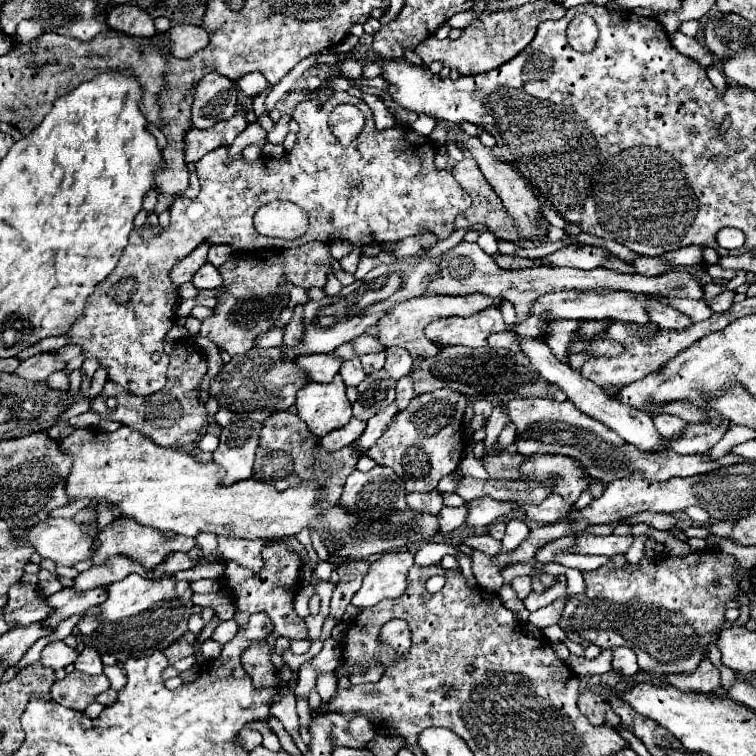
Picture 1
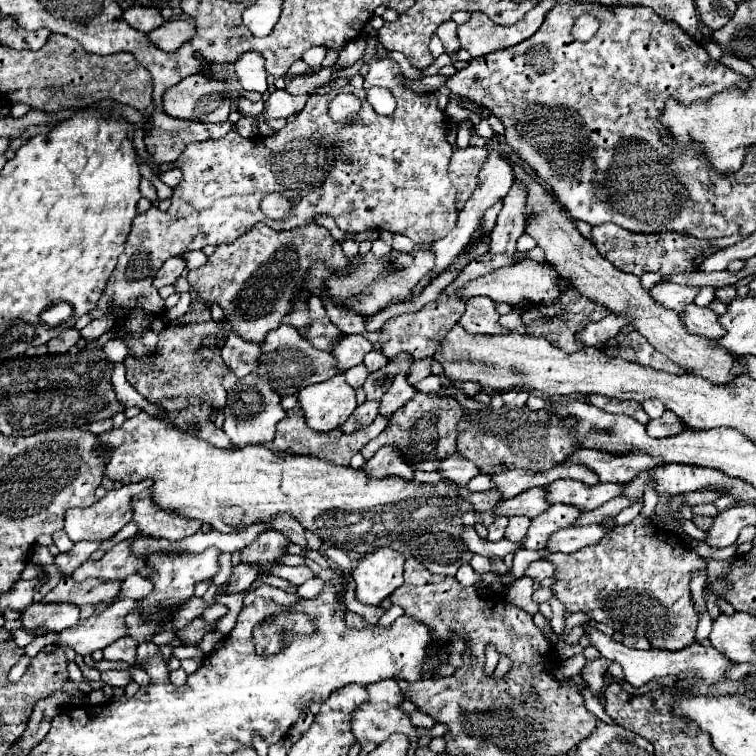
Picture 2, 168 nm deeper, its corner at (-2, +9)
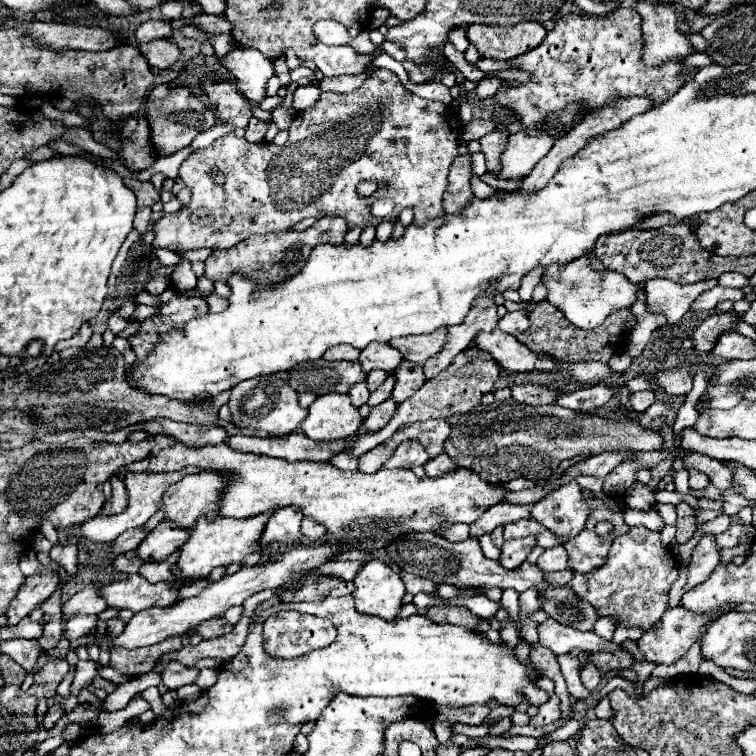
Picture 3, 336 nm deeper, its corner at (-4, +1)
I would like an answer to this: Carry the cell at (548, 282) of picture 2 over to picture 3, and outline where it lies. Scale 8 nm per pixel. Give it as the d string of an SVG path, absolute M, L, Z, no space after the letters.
M578 257L576 261L564 265L564 269L560 269L560 265L552 265L552 269L548 269L548 277L542 277L542 283L548 289L546 301L560 309L566 319L580 329L598 327L612 311L632 307L638 291L638 285L632 285L624 275L616 271L606 271L606 275L594 271L588 257Z

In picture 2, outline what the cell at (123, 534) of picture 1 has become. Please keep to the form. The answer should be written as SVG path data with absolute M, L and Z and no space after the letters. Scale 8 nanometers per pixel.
M144 489L142 493L138 493L134 497L132 509L134 509L134 523L138 525L142 535L162 537L168 541L180 541L188 535L194 535L202 527L202 521L174 515L174 513L158 507L152 499L150 489Z

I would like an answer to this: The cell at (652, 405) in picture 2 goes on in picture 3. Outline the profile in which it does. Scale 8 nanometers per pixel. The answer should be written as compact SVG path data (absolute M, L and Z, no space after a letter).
M638 391L638 393L632 393L632 395L630 395L630 405L632 405L632 409L638 411L638 413L646 411L652 403L654 403L654 395L648 393L648 391Z

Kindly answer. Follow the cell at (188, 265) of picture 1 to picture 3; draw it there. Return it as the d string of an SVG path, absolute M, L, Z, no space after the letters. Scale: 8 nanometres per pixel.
M156 275L156 277L152 277L152 279L146 281L144 289L148 293L152 293L152 295L162 295L168 289L168 279L164 275Z

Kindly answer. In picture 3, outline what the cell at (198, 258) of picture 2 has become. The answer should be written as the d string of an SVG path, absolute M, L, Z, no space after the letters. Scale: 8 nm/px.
M158 249L156 251L156 257L162 261L162 265L166 267L176 267L180 261L182 261L182 255L178 253L172 253L172 251L166 251L166 249Z

